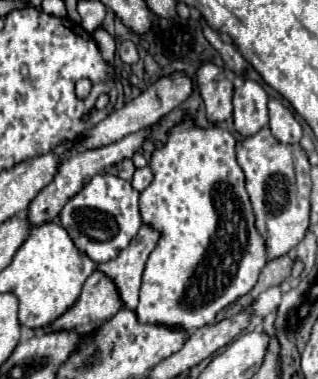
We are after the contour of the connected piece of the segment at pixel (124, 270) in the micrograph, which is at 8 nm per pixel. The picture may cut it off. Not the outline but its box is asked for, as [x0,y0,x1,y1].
[97,224,159,310]

